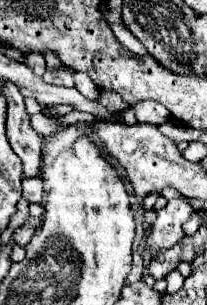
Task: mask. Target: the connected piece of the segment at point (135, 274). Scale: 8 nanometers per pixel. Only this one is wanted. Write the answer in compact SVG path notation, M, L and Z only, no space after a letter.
M133 252L133 266L127 276L127 284L131 284L131 282L135 284L137 280L141 280L141 276L143 276L143 260L141 260L139 252Z

